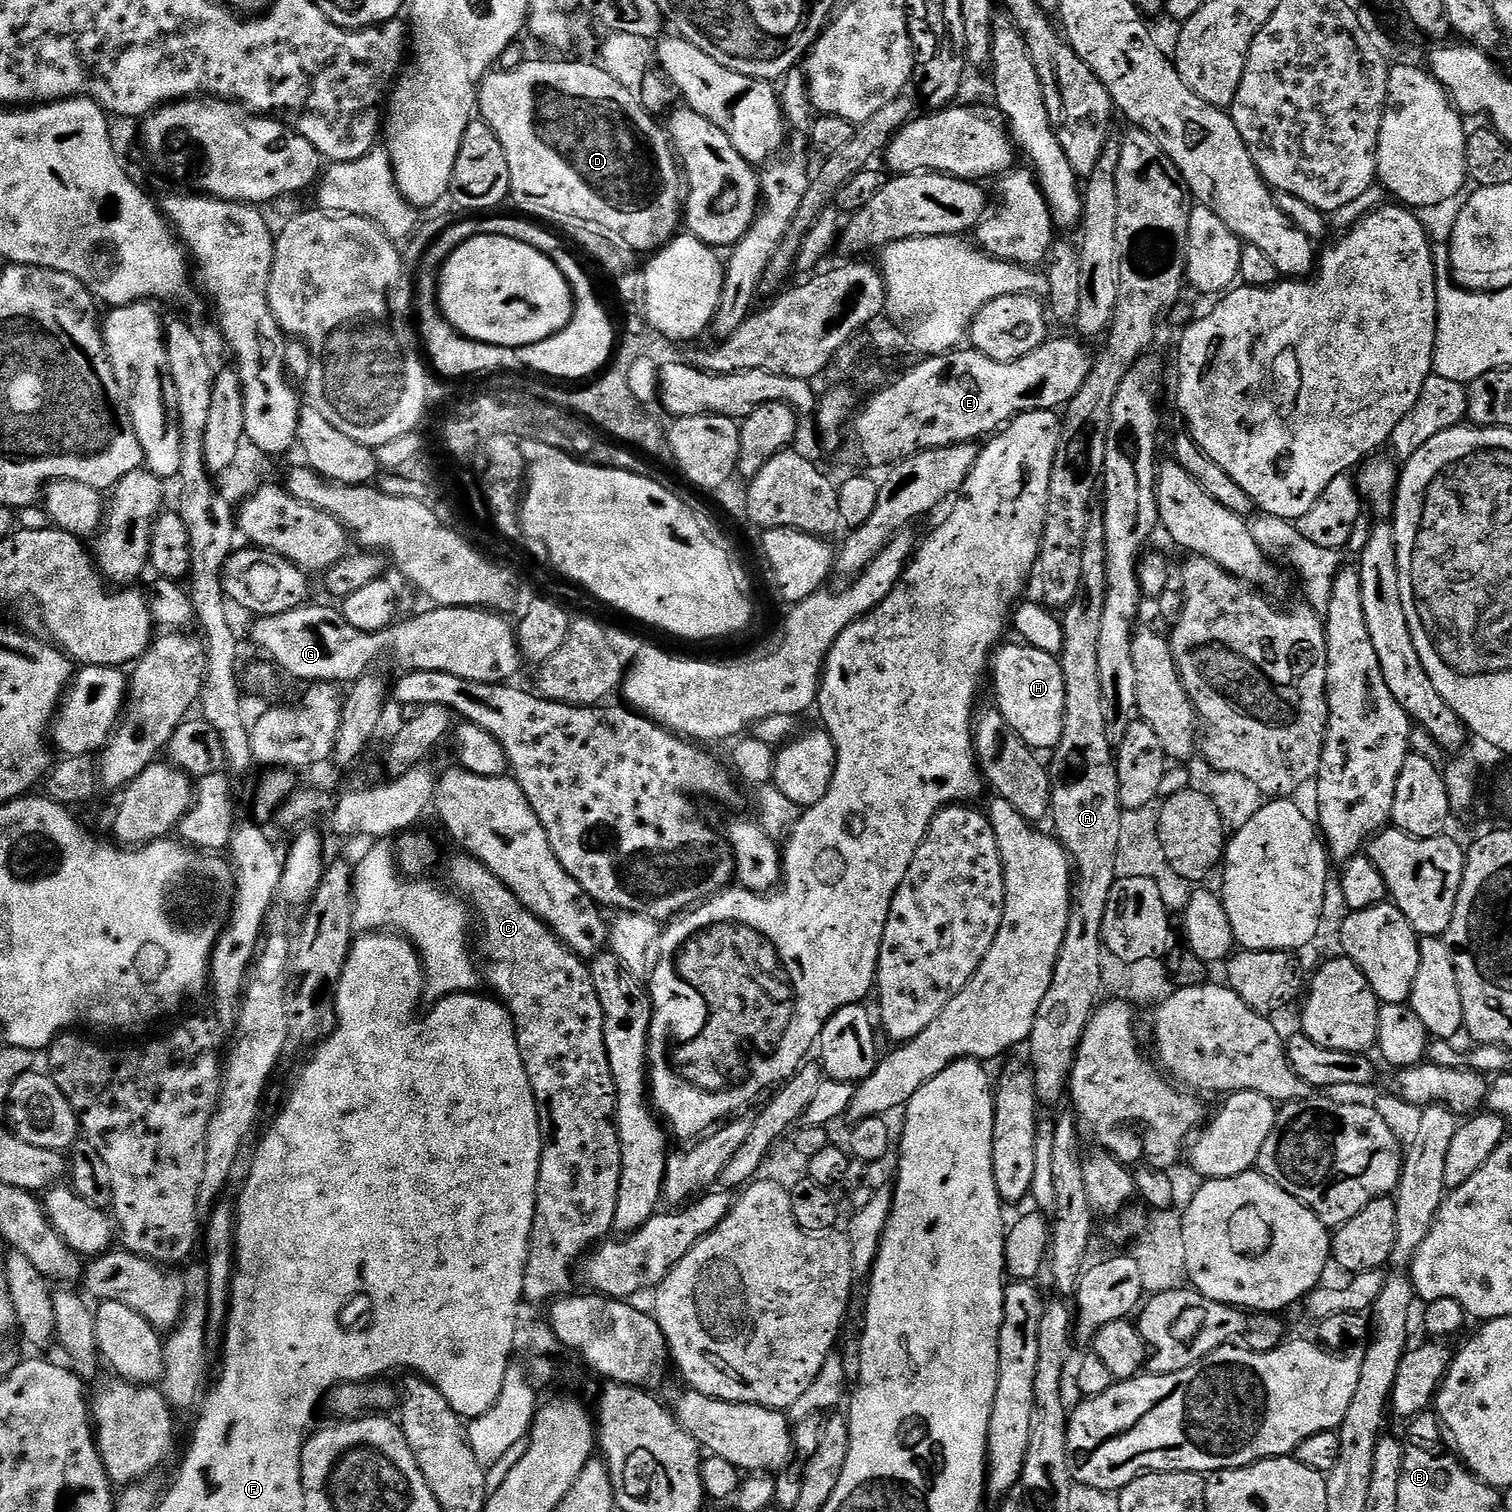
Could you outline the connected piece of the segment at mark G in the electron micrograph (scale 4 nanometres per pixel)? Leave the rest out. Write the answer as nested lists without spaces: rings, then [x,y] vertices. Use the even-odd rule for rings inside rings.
[[[314,604],[300,605],[278,616],[259,617],[251,627],[250,638],[262,648],[265,654],[285,675],[306,680],[313,683],[353,684],[367,675],[369,668],[376,659],[386,655],[389,650],[393,660],[409,672],[440,672],[460,677],[464,681],[486,682],[487,684],[501,684],[511,681],[522,663],[521,650],[517,641],[513,625],[505,621],[499,613],[473,608],[441,608],[435,607],[410,619],[405,625],[393,623],[383,632],[358,631],[350,625],[339,609],[328,606],[314,606]]]

